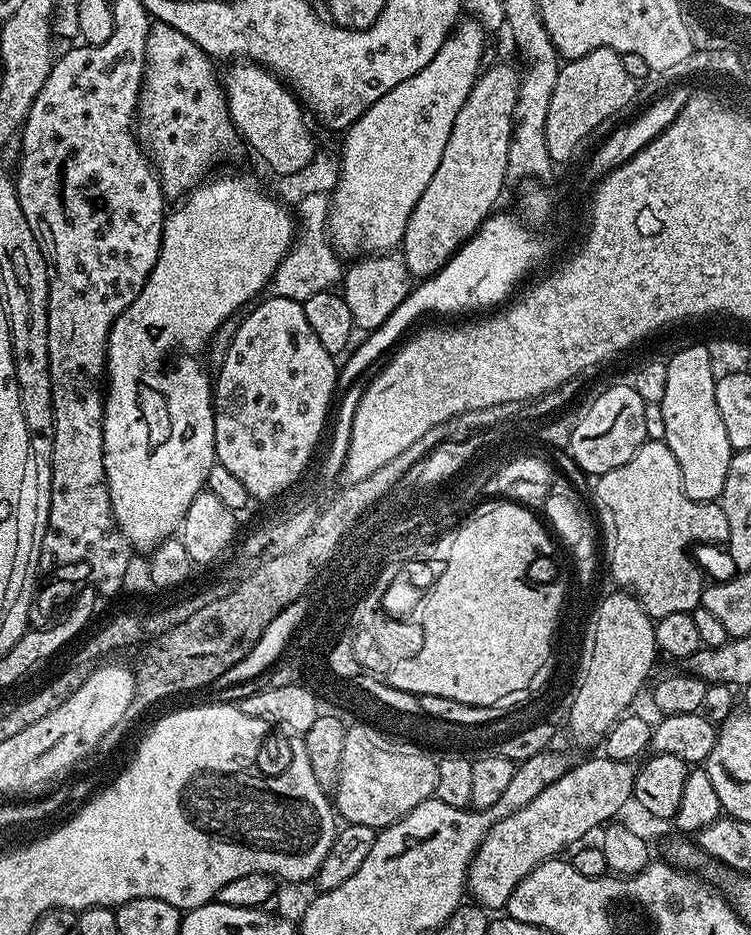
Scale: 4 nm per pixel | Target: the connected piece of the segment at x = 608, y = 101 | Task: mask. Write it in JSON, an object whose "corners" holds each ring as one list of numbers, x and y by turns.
{"corners":[[599,48,577,60,568,60,559,65,560,73,557,76,554,92,550,97,550,106,546,117,546,149,552,161,568,160,576,152,576,147,595,130,599,124,604,124,615,112,620,112,632,100,638,88,637,81,626,74,626,66,622,66,621,53,613,48]]}

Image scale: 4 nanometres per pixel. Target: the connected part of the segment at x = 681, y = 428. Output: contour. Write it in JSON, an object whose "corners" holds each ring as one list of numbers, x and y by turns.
{"corners":[[704,346,684,348,673,354,667,366,666,394,659,405,666,422,663,441,682,470,686,494,695,500,719,501,734,449,726,438,722,414,718,414,718,398,714,398,717,379,711,370,710,354]]}

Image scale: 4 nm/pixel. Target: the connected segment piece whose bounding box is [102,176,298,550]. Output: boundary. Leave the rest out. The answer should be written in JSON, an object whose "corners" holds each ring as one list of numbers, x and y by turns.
{"corners":[[220,176,217,180,212,180,213,178,205,179,202,183,198,185,197,188,193,188,187,196,183,197,175,205,176,208,167,213,164,217,164,237,160,243,160,257,158,262,152,268,152,272,148,275,148,281,141,288,139,294,134,298,134,302,130,302,130,306,122,313,119,318,114,322,114,326,110,330,108,335,108,362,106,365,106,395,104,397,104,421,102,422,102,442,104,443,104,462,106,466,106,478,108,479,108,493,110,494,110,506,112,507,112,517,116,519,116,527,120,529,120,532,128,539,128,543,132,545,133,549,140,550,140,548,145,548,145,550,151,550,156,547,157,544,162,540,169,539,179,529,180,524,184,520,184,515,186,510,190,510,190,502,194,502,194,498,198,493,205,491,206,485,208,483,208,475,212,467,217,464,216,462,216,443,214,442,214,418,212,417,212,410,214,407,214,380,208,372,204,369,204,364,195,356,196,348,204,348,212,340,212,335,239,310,243,304,251,305,253,301,261,295,260,291,267,289,269,287,271,278,276,270,278,270,279,264,282,262,285,255,287,255,289,248,294,243,294,237,298,232,298,224,294,219,293,213,287,212,270,193,264,192,264,188,255,180,252,176]]}

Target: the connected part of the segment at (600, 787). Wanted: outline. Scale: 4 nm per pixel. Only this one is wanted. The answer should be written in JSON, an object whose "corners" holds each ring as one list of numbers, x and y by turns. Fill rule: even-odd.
{"corners":[[596,754,593,760,573,763,568,771,550,782,534,802,498,821,486,834,468,867,466,888,471,899,488,910,503,909,518,882,522,882,530,870,544,860,559,857,563,848,579,845,587,832,619,817,616,815,633,799,636,770,633,761,618,762]]}

